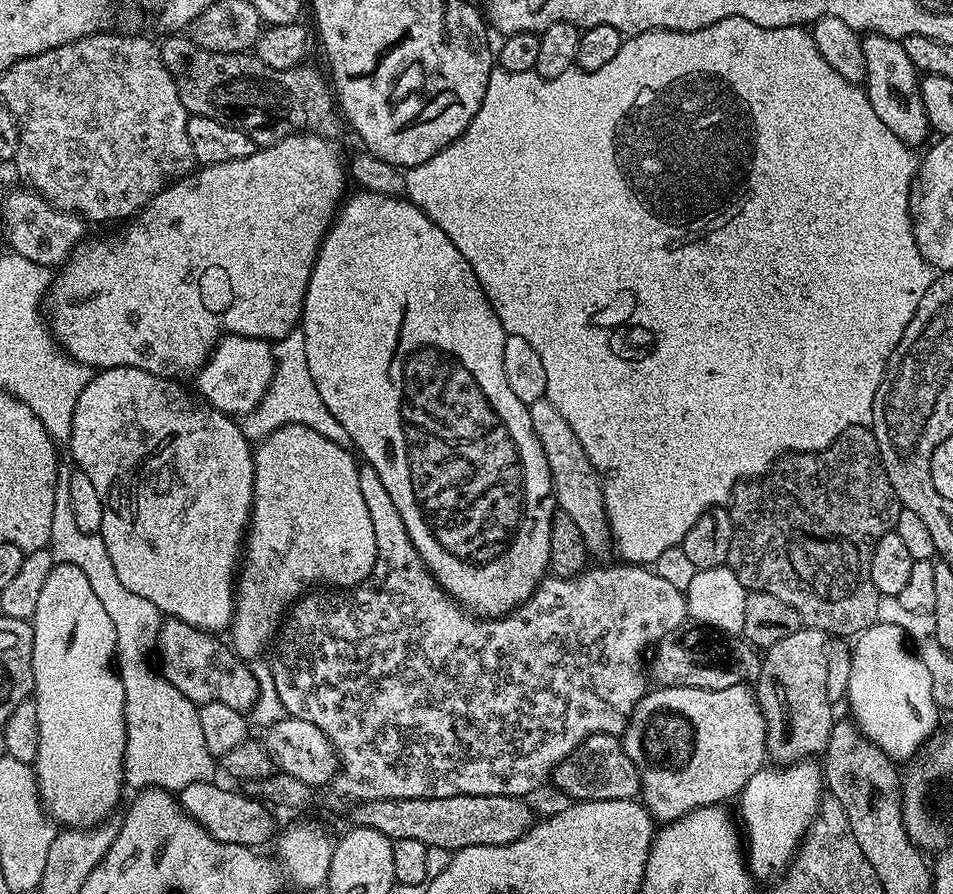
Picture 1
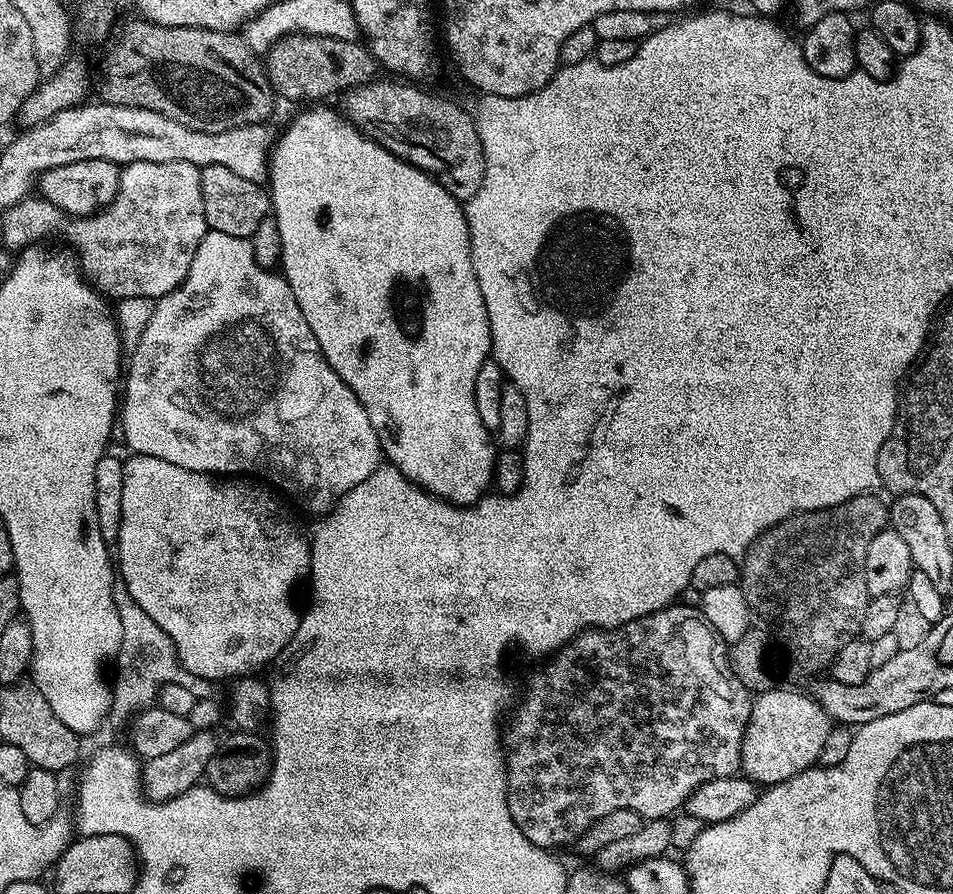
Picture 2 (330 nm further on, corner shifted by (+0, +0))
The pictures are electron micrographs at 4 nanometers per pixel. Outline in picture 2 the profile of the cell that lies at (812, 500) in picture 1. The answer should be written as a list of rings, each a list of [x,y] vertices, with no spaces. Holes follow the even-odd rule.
[[[876,494],[855,496],[837,508],[799,512],[762,533],[742,557],[738,581],[749,609],[776,623],[784,648],[800,672],[823,673],[831,669],[834,658],[846,642],[860,632],[870,599],[866,590],[866,550],[870,542],[890,524],[890,512]]]

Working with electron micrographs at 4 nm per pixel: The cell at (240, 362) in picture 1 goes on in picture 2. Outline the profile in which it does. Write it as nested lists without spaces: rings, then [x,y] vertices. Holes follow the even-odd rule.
[[[209,230],[202,242],[198,242],[198,250],[194,250],[194,260],[190,262],[186,278],[174,291],[156,301],[150,322],[146,322],[146,330],[142,330],[142,338],[131,352],[132,361],[129,364],[127,361],[126,379],[122,384],[122,407],[118,412],[118,424],[121,429],[124,427],[124,440],[137,456],[162,458],[174,466],[182,466],[182,470],[207,472],[220,478],[228,478],[233,474],[263,478],[285,497],[293,496],[302,507],[320,512],[316,514],[327,513],[341,496],[374,474],[376,467],[382,463],[378,434],[374,434],[374,426],[370,426],[370,418],[366,418],[362,402],[358,402],[354,390],[350,390],[350,386],[346,386],[346,382],[342,382],[342,378],[338,378],[338,374],[334,374],[326,362],[322,350],[317,346],[314,330],[310,330],[306,318],[302,318],[298,298],[294,298],[294,290],[290,290],[283,275],[256,262],[249,237]]]

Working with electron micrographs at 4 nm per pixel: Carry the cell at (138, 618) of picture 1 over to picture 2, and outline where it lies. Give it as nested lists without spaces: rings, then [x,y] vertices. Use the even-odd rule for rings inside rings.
[[[117,578],[112,587],[114,606],[118,610],[118,618],[122,618],[122,642],[120,651],[114,657],[116,663],[116,685],[111,685],[113,717],[127,721],[145,708],[156,704],[156,696],[162,686],[176,684],[176,676],[184,668],[176,657],[176,647],[170,642],[166,630],[130,598],[130,590],[126,590],[126,582]]]

